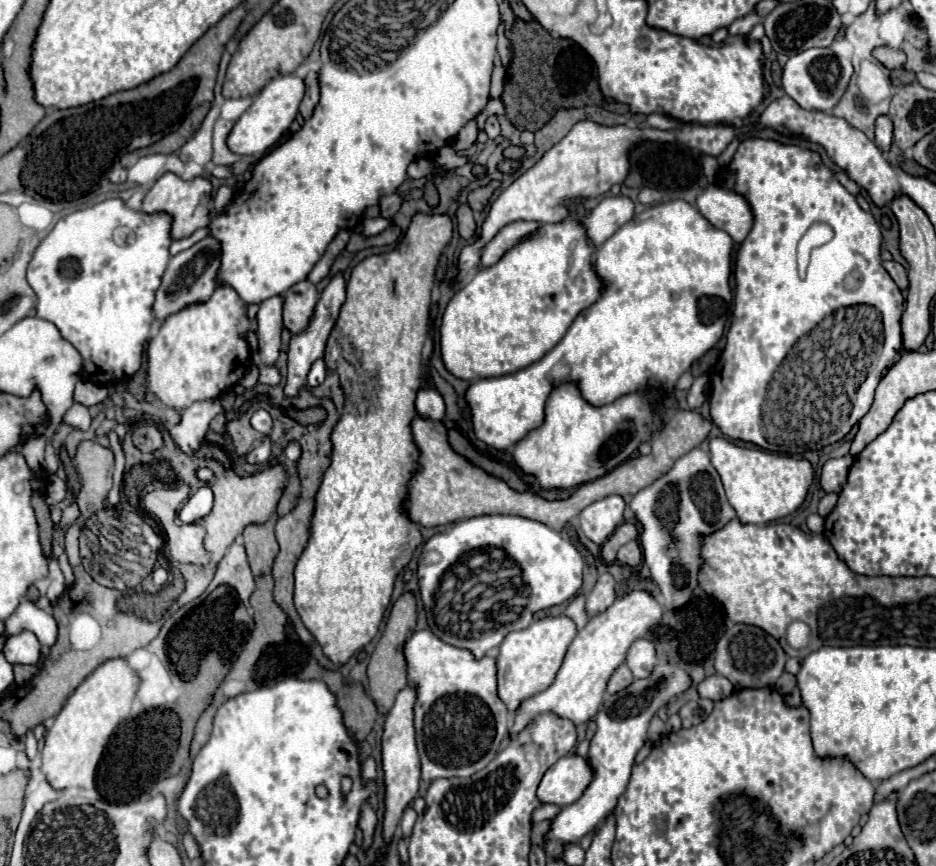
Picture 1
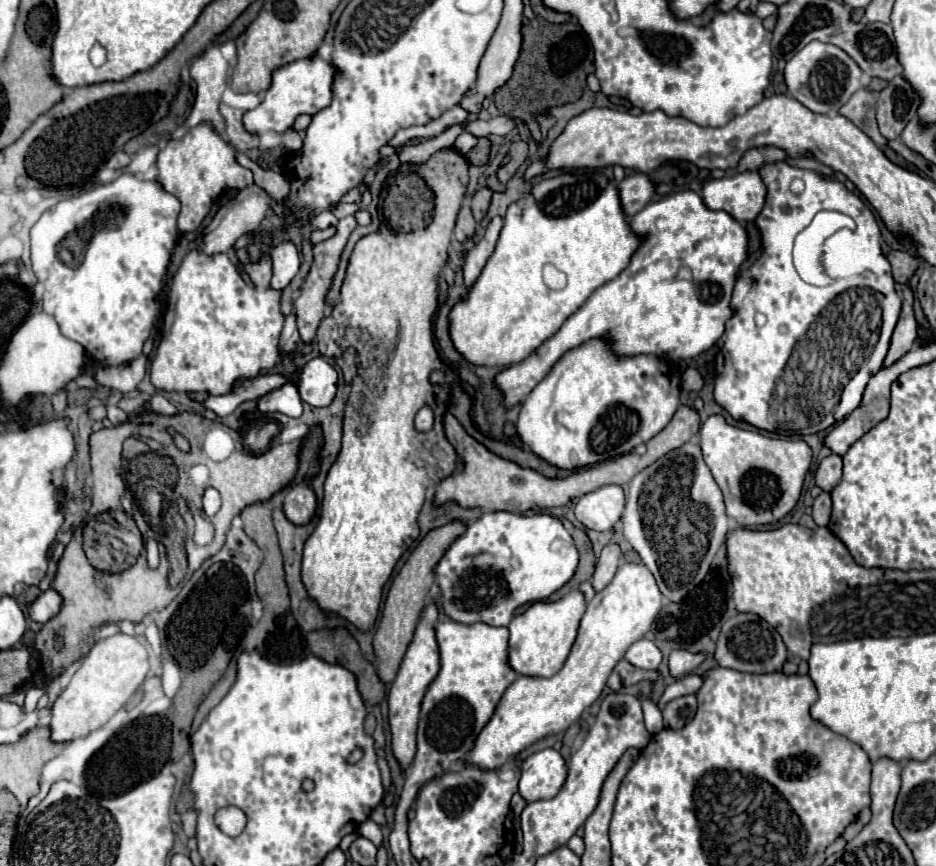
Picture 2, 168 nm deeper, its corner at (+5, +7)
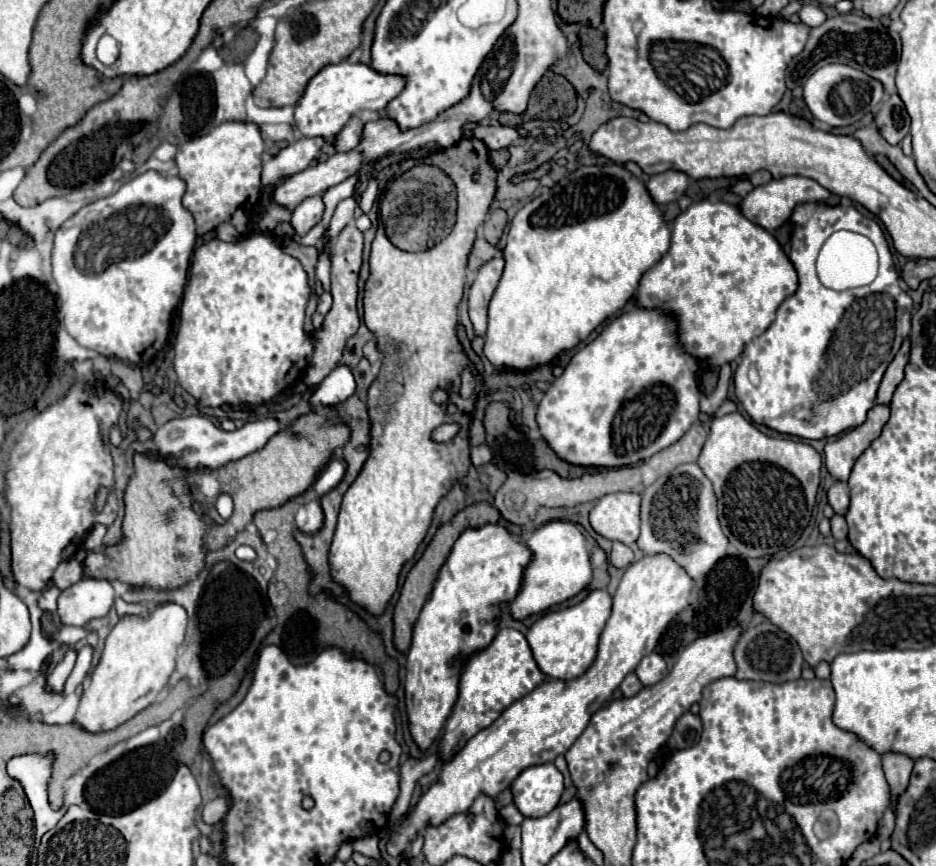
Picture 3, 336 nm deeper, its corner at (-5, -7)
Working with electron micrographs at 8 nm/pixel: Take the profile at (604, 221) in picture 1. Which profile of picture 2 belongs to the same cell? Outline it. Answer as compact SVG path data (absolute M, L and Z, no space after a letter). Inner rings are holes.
M631 173L619 183L619 193L623 201L623 209L627 217L639 213L655 195L657 185L651 181L647 173Z

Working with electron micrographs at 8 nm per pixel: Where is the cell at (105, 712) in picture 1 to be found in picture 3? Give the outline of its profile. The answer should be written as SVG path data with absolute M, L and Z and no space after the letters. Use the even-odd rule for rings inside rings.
M175 603L153 609L147 621L137 615L121 617L105 641L99 665L91 673L89 687L81 695L75 723L89 733L111 731L149 707L165 689L175 669L175 655L177 647L183 643L185 625L185 609Z

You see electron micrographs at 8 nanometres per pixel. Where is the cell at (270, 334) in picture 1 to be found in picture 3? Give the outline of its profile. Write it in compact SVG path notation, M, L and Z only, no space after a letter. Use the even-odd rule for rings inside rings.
M315 195L315 197L309 197L305 199L303 203L299 203L291 215L291 227L297 235L307 235L309 229L323 217L323 201L321 201L321 195Z

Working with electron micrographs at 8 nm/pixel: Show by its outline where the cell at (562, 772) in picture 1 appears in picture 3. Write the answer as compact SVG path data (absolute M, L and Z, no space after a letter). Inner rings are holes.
M553 763L527 767L511 787L515 805L525 817L543 817L553 811L565 791L563 775Z

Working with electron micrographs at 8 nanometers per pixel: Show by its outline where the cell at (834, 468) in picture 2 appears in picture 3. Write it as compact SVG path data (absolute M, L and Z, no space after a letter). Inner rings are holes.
M835 481L831 485L831 489L827 491L827 499L835 513L845 515L847 507L849 507L849 485L845 481Z

